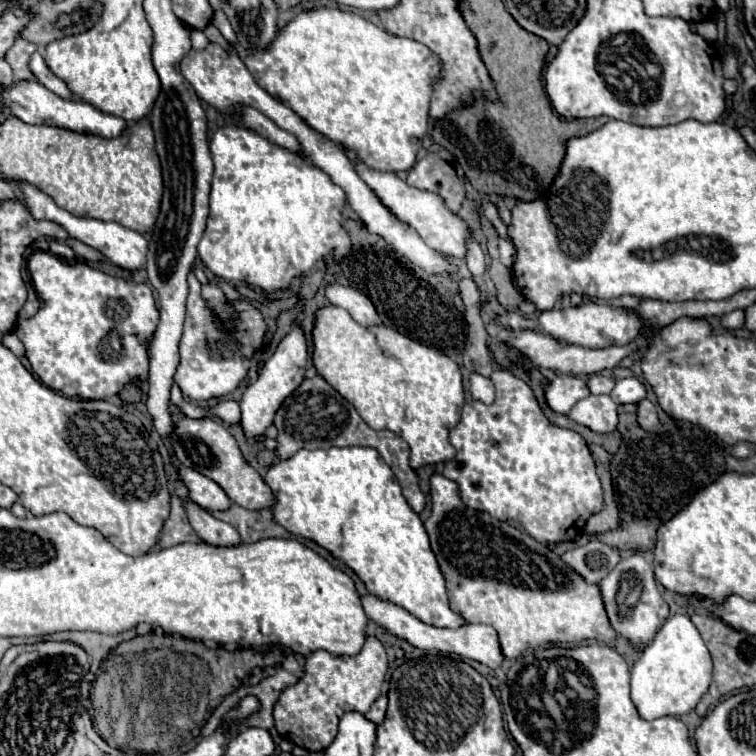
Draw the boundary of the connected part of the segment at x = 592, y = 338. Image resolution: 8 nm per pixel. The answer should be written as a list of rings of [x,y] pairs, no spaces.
[[[587,300],[579,306],[563,308],[563,310],[545,310],[539,314],[539,326],[545,334],[553,334],[567,342],[579,342],[585,348],[605,348],[611,344],[625,344],[633,340],[641,330],[641,320],[635,312],[617,310],[605,304],[597,304],[593,300]]]

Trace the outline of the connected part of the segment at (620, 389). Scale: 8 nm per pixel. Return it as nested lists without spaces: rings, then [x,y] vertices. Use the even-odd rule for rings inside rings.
[[[623,378],[615,382],[615,388],[611,390],[611,398],[615,404],[637,404],[641,398],[645,398],[645,386],[637,378]]]

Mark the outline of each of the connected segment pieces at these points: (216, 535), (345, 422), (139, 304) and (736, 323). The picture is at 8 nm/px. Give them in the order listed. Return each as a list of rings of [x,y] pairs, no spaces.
[[[177,484],[177,496],[183,500],[189,522],[203,542],[209,542],[211,546],[239,546],[241,544],[241,536],[231,524],[213,518],[207,510],[199,508],[195,502],[187,498],[185,486]]]
[[[319,374],[313,378],[305,378],[301,382],[301,386],[291,396],[285,398],[285,402],[281,404],[281,408],[275,416],[275,426],[279,430],[279,436],[277,436],[279,446],[273,452],[277,458],[289,458],[301,448],[307,448],[307,450],[333,448],[333,446],[371,446],[371,448],[375,448],[381,454],[381,458],[387,462],[387,466],[393,470],[395,476],[397,476],[397,470],[409,470],[409,474],[405,474],[405,478],[409,478],[409,482],[405,482],[405,486],[401,486],[403,496],[417,514],[425,508],[425,496],[419,490],[417,474],[409,466],[407,442],[391,430],[377,432],[377,430],[369,428],[363,422],[363,418],[357,414],[357,410],[337,390],[333,390]]]
[[[37,250],[29,258],[29,272],[35,290],[39,292],[43,304],[31,318],[19,318],[15,326],[17,338],[25,346],[25,358],[31,364],[31,372],[51,390],[61,392],[67,398],[85,398],[85,400],[103,400],[115,396],[135,378],[145,378],[149,372],[147,358],[147,340],[153,336],[159,312],[151,288],[145,284],[127,282],[113,278],[99,270],[89,268],[85,262],[65,262],[51,252]]]
[[[733,310],[733,312],[729,312],[729,314],[725,314],[723,316],[723,328],[727,328],[727,330],[735,330],[735,328],[741,328],[743,326],[743,310]]]

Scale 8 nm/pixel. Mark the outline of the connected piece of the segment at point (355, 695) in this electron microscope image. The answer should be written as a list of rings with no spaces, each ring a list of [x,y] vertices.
[[[365,636],[365,644],[355,656],[335,656],[325,650],[317,650],[317,652],[309,654],[305,660],[303,678],[297,682],[297,686],[291,686],[289,690],[285,690],[285,694],[281,694],[281,698],[275,706],[273,716],[275,716],[277,732],[283,738],[287,738],[289,742],[293,742],[305,750],[325,750],[335,740],[337,724],[345,712],[357,710],[357,712],[365,714],[371,708],[371,704],[377,700],[377,696],[383,690],[385,672],[387,672],[387,654],[385,654],[383,644],[375,636]]]

